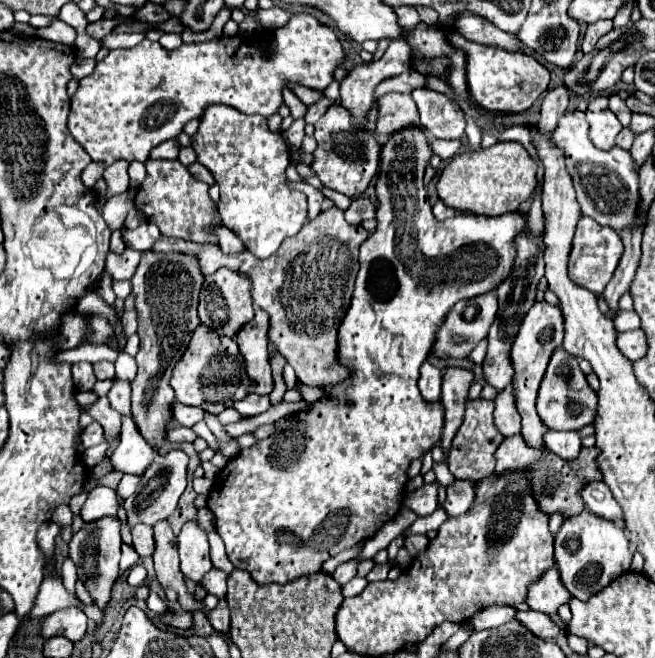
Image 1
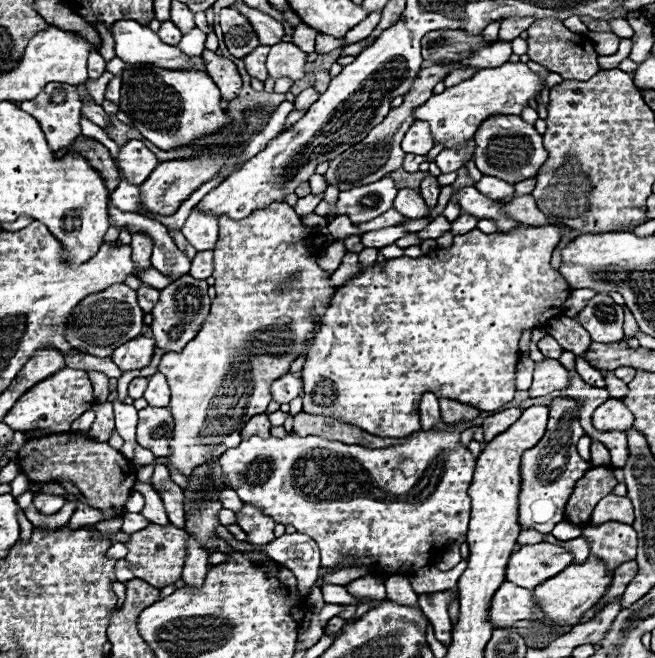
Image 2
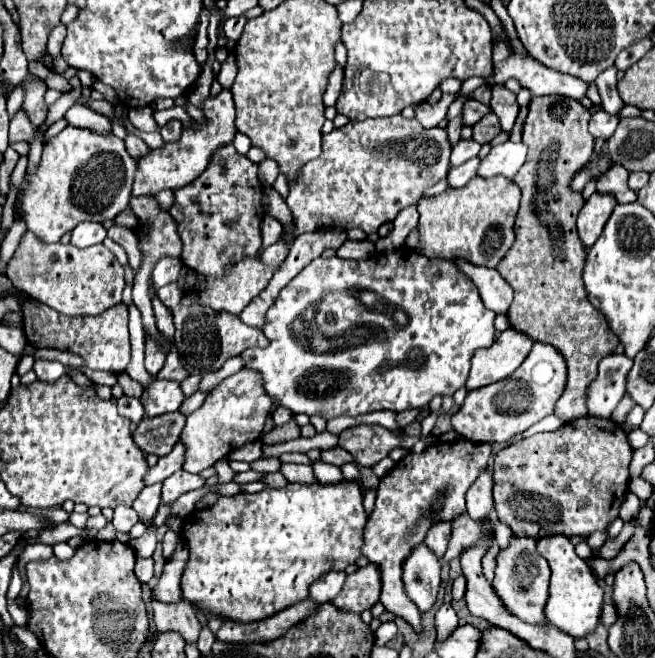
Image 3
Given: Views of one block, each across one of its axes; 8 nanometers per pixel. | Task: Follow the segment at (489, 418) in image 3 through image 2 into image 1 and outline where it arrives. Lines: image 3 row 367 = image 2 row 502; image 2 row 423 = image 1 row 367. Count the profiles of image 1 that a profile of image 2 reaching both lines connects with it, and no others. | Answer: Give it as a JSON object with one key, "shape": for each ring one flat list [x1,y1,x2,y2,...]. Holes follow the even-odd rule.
{"shape":[[556,348,554,356,550,358,544,380,540,384,540,390,538,390,536,410,538,410,538,416,542,418,542,422,550,430,580,430,594,422,596,410,598,410,596,400,598,400,598,396,590,388,584,372,580,370,578,358,570,356,564,348]]}

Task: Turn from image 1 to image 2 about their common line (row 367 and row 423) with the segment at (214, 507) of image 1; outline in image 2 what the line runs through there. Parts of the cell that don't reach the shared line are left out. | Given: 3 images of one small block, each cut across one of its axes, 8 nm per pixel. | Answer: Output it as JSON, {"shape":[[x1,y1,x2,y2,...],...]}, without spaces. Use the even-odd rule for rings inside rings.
{"shape":[[554,224,518,226,518,228,512,228,510,232,494,232,494,234,484,234,478,228,474,228,462,236,454,236,454,244,446,250,432,250,418,258,402,256,402,258,388,260,386,266,374,264,374,266,362,268,362,272,356,278,348,280,344,286,340,286,336,290,330,306,326,308,326,312,322,316,322,326,320,326,318,334,314,336,310,350,306,352,308,358,306,358,306,364,302,370,304,410,310,410,310,414,322,414,322,416,336,418,338,422,358,426,374,436,406,438,406,436,418,432,418,404,426,390,432,390,436,396,454,398,454,400,466,402,470,406,478,406,478,410,502,408,504,404,508,404,514,398,514,392,516,392,514,374,516,374,516,364,520,360,518,358,518,340,520,340,522,332,540,328,554,316,562,314,560,310,572,292,570,284,564,280,560,270,554,270,550,266,552,248,556,248,556,244,560,244,560,240,562,240,562,230]]}

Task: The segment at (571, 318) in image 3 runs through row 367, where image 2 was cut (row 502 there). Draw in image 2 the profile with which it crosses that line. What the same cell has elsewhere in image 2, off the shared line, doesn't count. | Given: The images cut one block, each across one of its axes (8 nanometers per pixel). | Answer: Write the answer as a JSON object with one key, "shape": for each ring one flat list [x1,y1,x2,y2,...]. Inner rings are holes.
{"shape":[[598,466,598,468,590,468,576,484,566,510,564,510,564,520,584,528,590,522,590,516,594,512,594,506,598,504,600,498,604,498,606,494,610,494,614,490,614,486,618,484,618,480,614,478,610,468]]}

